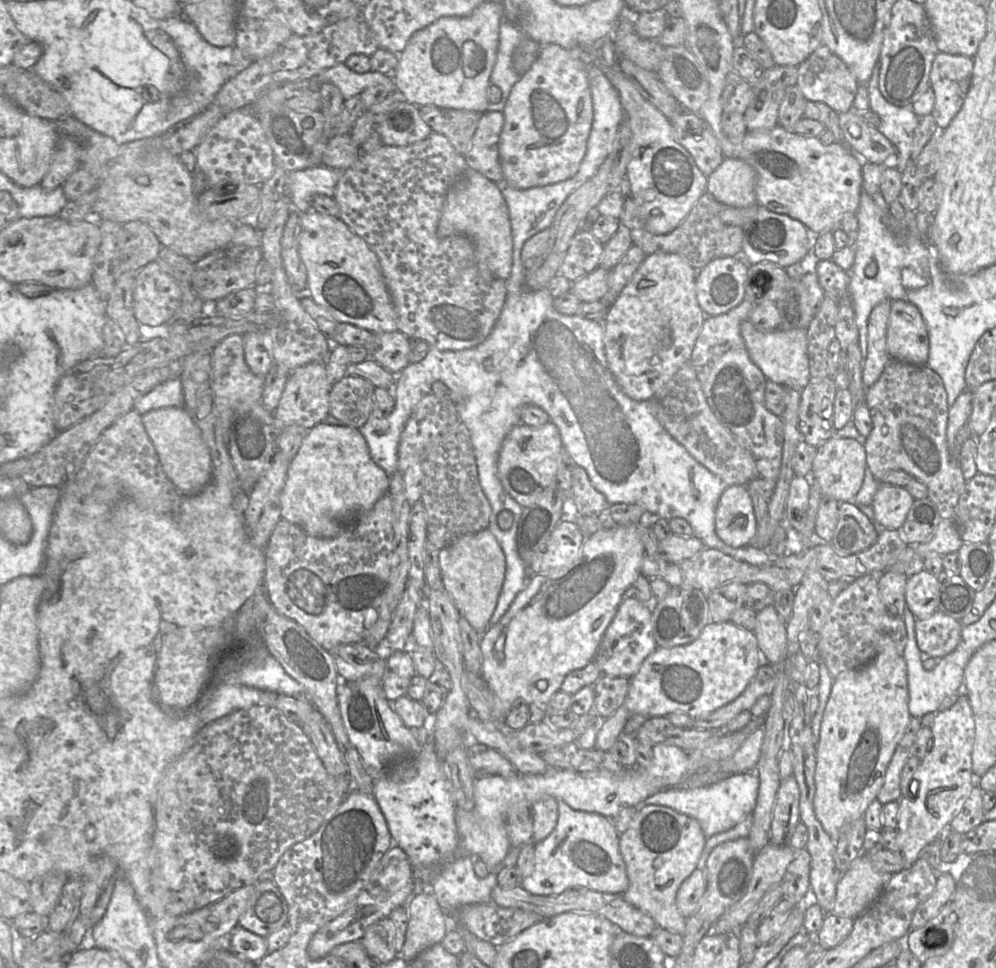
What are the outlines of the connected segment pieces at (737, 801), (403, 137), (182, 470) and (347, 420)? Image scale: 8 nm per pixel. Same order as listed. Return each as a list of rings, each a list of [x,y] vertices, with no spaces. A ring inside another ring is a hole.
[[[755,771],[727,775],[710,786],[689,789],[674,787],[662,790],[646,798],[643,805],[666,806],[695,819],[706,838],[730,830],[753,812],[759,790],[759,778]]]
[[[406,100],[395,102],[377,122],[375,131],[381,137],[383,145],[404,147],[426,139],[433,131],[420,117],[419,107]]]
[[[184,405],[150,410],[142,415],[142,422],[154,445],[165,474],[179,492],[183,495],[194,495],[204,489],[212,478],[211,454],[203,439],[201,430],[192,420]]]
[[[345,375],[329,394],[329,415],[344,425],[360,428],[371,417],[375,387],[359,376]]]

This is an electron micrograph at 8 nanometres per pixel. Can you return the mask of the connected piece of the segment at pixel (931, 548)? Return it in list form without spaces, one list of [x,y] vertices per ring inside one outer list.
[[[942,519],[931,540],[925,543],[909,545],[914,555],[925,559],[931,552],[945,556],[948,553],[957,552],[964,544],[956,529],[953,520]]]

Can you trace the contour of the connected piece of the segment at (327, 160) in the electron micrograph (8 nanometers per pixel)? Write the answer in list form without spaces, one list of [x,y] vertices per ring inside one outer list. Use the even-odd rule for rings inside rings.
[[[350,133],[336,135],[323,152],[322,165],[343,172],[351,167],[361,154],[361,147],[353,142]]]

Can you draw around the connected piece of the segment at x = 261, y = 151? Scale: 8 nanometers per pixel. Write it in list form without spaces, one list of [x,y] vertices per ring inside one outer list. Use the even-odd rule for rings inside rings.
[[[251,109],[236,110],[220,118],[194,153],[197,169],[206,176],[208,188],[228,181],[260,186],[273,175],[276,168],[271,146]]]

